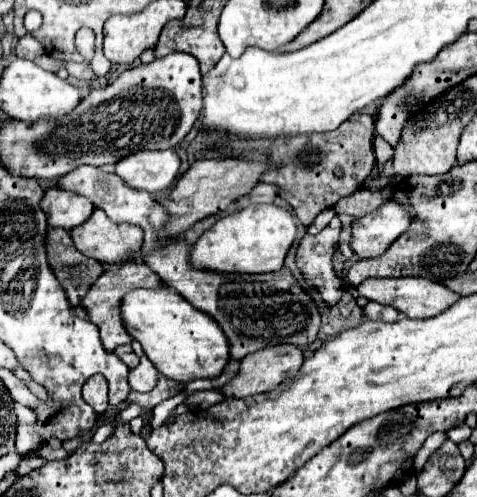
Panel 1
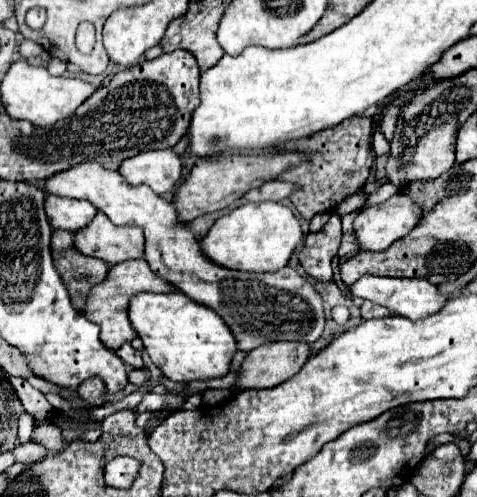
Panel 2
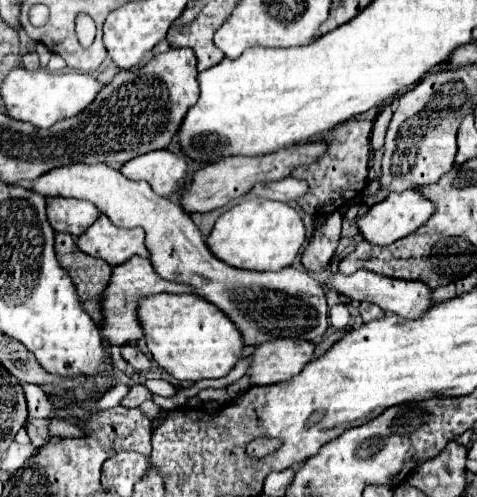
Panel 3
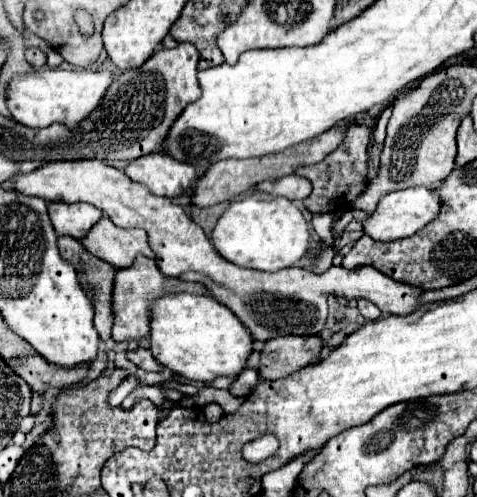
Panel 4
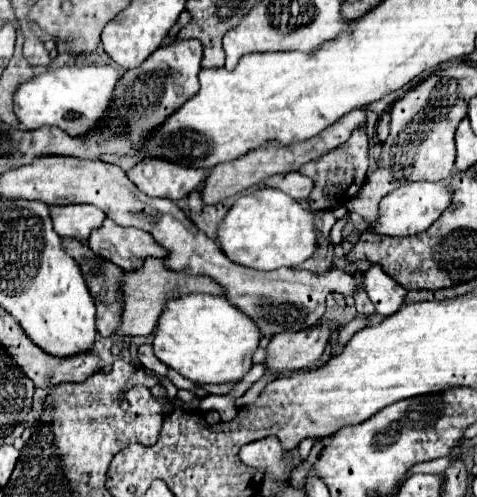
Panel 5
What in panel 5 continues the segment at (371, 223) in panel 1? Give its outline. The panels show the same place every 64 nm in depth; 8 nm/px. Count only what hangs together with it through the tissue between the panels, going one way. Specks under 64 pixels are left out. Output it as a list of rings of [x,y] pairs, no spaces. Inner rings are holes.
[[[446,182],[404,184],[402,188],[396,188],[382,198],[378,220],[370,226],[370,230],[380,236],[412,236],[424,232],[432,222],[440,218],[444,208],[448,208],[450,200],[452,200],[452,192]]]

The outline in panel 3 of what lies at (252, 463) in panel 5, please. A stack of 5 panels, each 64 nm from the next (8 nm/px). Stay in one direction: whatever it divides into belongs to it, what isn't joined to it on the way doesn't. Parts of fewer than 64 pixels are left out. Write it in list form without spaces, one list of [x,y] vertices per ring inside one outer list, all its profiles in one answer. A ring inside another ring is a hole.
[[[254,440],[250,446],[248,446],[248,454],[252,458],[262,458],[266,456],[268,452],[276,450],[280,446],[280,440]]]

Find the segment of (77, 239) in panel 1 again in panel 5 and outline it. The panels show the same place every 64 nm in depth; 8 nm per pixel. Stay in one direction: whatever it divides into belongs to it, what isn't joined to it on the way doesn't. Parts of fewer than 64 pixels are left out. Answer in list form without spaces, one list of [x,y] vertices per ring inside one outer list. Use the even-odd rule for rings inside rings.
[[[106,218],[102,226],[90,234],[88,246],[96,256],[110,260],[124,272],[140,268],[146,256],[166,256],[166,252],[158,248],[158,244],[152,240],[148,232],[136,228],[122,228],[110,218]]]

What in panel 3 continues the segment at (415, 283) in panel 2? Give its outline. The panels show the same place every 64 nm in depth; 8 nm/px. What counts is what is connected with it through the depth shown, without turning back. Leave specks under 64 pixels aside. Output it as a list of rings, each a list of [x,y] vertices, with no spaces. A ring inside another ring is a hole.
[[[360,270],[352,276],[340,276],[338,272],[332,276],[330,288],[334,288],[340,294],[346,294],[352,300],[368,300],[372,304],[378,304],[382,310],[386,312],[394,312],[402,318],[412,318],[416,320],[418,316],[424,316],[432,306],[432,288],[428,288],[428,284],[424,282],[412,282],[412,280],[398,280],[398,278],[388,278],[388,276],[380,276],[368,270]]]

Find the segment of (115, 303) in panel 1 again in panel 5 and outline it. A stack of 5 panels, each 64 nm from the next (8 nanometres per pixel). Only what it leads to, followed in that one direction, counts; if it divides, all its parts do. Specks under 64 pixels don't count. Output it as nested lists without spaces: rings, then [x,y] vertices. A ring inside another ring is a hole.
[[[148,258],[144,260],[140,270],[124,274],[120,282],[120,290],[124,296],[124,314],[122,314],[120,326],[116,328],[116,336],[148,336],[154,330],[166,300],[176,298],[176,294],[180,296],[190,292],[204,292],[204,294],[222,292],[214,280],[208,280],[204,276],[188,276],[184,272],[172,272],[164,266],[160,258]]]

